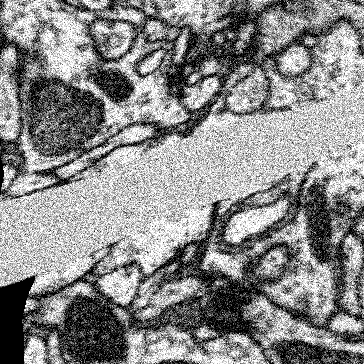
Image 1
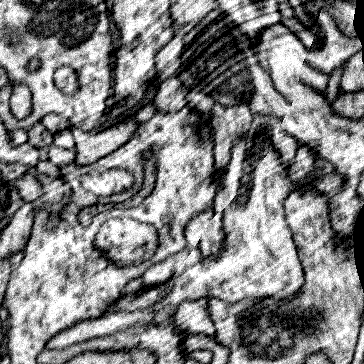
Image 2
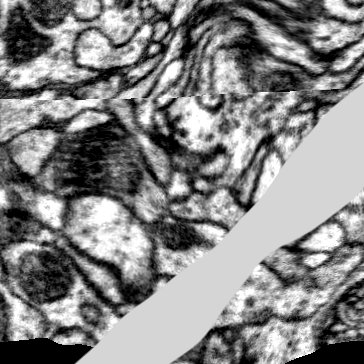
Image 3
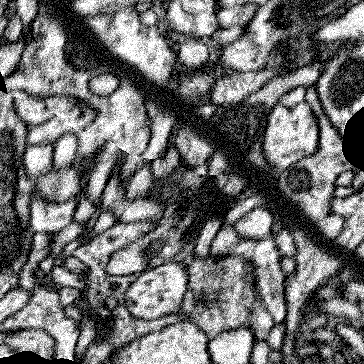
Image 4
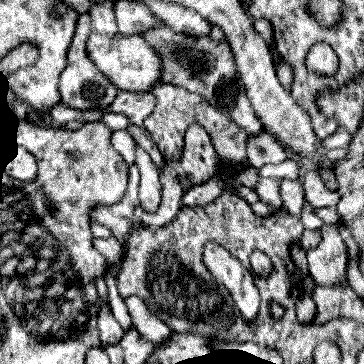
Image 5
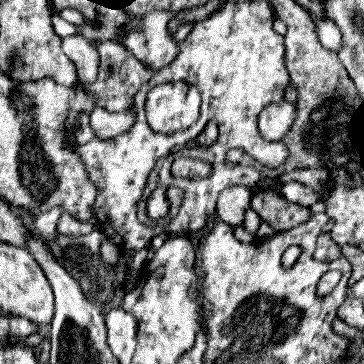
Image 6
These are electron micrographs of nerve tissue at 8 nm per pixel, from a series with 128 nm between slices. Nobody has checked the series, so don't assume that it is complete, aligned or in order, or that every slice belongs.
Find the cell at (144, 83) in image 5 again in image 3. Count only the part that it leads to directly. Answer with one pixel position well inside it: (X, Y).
(102, 224)

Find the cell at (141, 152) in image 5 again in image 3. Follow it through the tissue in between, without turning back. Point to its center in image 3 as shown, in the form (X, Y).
(328, 239)

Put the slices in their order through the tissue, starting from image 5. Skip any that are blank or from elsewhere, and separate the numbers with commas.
5, 4, 3, 2, 6, 1

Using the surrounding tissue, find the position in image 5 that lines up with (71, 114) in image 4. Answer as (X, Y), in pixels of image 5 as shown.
(357, 109)

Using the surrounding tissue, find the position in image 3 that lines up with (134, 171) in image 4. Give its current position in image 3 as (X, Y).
(152, 63)

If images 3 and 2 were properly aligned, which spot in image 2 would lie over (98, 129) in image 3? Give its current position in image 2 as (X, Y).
(171, 60)

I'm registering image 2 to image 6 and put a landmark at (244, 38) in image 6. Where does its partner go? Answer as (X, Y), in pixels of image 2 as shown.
(42, 302)

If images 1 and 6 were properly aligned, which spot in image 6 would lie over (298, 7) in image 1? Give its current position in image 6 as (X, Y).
(334, 122)

